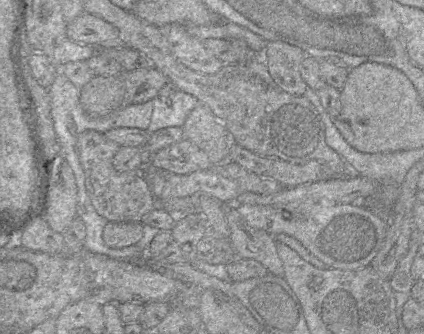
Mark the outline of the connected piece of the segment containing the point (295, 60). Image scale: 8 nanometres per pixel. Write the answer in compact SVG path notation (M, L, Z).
M281 41L267 42L264 50L273 84L293 97L303 96L308 87L300 74L303 50Z

